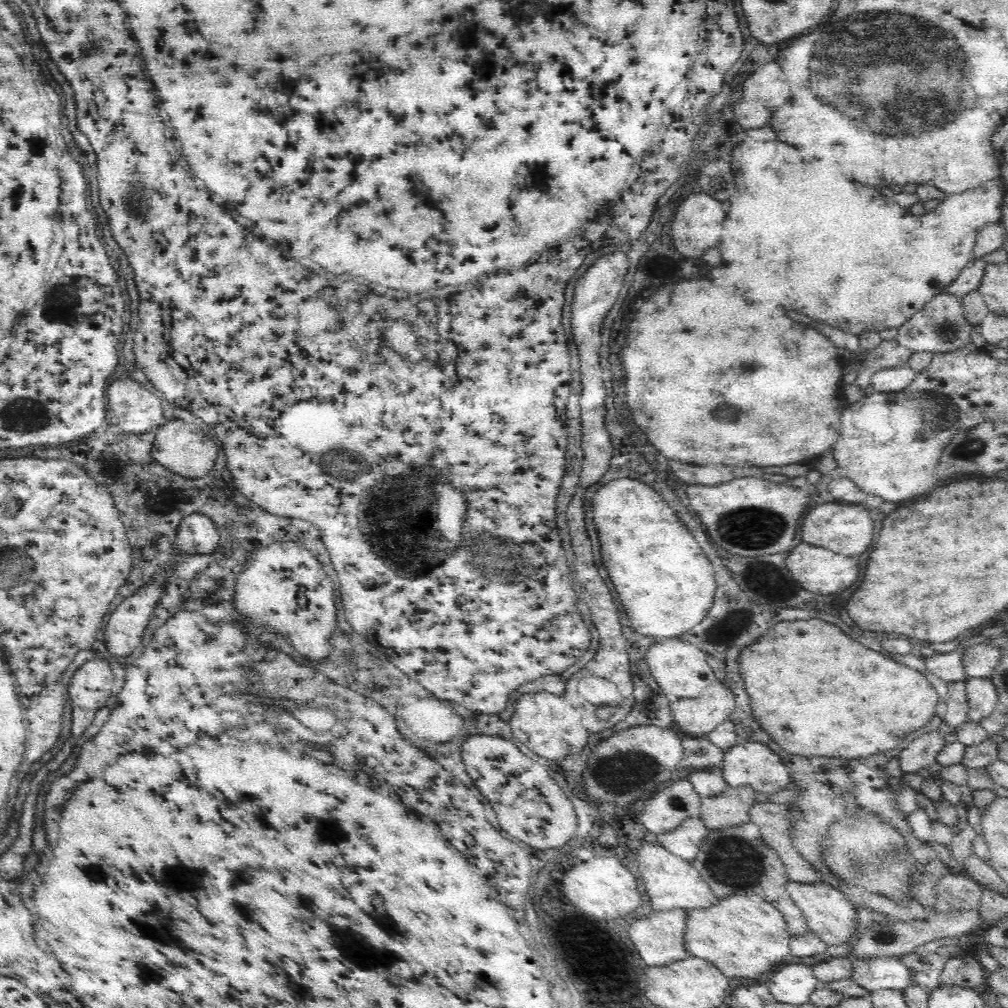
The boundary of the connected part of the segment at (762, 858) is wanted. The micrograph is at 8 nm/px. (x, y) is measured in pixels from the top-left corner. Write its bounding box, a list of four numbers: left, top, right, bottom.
[691,822,807,937]

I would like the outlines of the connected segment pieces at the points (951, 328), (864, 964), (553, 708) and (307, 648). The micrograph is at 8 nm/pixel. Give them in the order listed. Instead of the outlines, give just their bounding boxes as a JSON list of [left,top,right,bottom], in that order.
[[898,292,971,352],[851,957,913,993],[509,692,598,758],[236,544,334,660]]

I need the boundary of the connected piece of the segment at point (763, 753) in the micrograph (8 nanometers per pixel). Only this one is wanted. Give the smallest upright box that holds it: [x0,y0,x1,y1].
[720,741,789,796]

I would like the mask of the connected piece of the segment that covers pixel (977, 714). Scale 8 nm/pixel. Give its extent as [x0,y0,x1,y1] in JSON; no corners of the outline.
[965,678,999,722]

